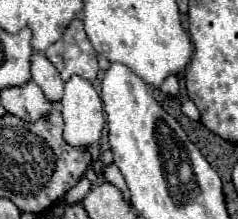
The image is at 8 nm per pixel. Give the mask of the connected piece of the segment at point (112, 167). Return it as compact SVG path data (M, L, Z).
M104 164L102 166L102 176L108 180L108 182L112 182L114 186L118 186L122 192L124 192L124 198L130 198L128 196L128 186L126 186L126 182L124 182L124 178L122 178L122 174L120 174L120 170L118 170L118 166L116 164Z

